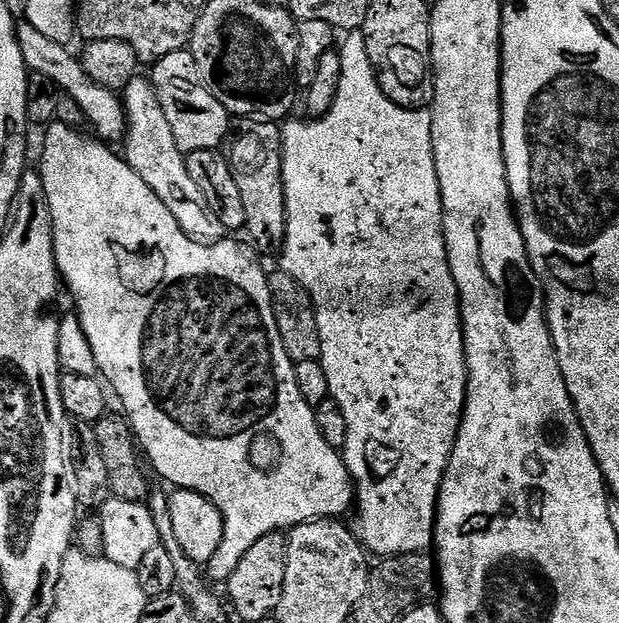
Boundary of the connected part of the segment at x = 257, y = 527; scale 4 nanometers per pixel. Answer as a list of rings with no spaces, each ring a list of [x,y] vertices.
[[[57,122],[49,125],[45,129],[46,137],[42,140],[42,165],[40,171],[42,181],[44,182],[44,194],[46,201],[50,207],[52,214],[52,230],[54,231],[54,253],[56,254],[56,266],[58,267],[58,275],[61,283],[70,287],[70,296],[74,299],[76,315],[80,326],[84,326],[84,334],[88,338],[88,346],[92,346],[92,354],[98,363],[98,371],[101,379],[118,395],[118,400],[122,403],[121,411],[124,413],[127,420],[130,421],[130,426],[134,430],[134,438],[138,442],[139,449],[144,453],[145,459],[148,461],[149,467],[159,472],[168,483],[174,484],[175,489],[187,488],[196,494],[200,494],[204,498],[208,498],[212,502],[212,506],[216,506],[216,510],[220,510],[220,514],[224,518],[224,538],[220,538],[220,547],[216,549],[216,554],[212,554],[208,565],[208,576],[211,581],[224,582],[232,574],[232,570],[236,570],[236,566],[240,566],[240,558],[244,558],[244,554],[248,550],[252,550],[252,546],[256,546],[256,542],[260,538],[264,538],[268,534],[279,530],[289,530],[295,528],[297,524],[302,524],[305,520],[320,520],[323,518],[342,518],[345,517],[345,512],[355,507],[356,493],[354,491],[354,479],[350,477],[350,472],[346,469],[346,462],[343,453],[339,449],[328,446],[328,442],[324,442],[324,434],[320,434],[320,426],[316,426],[316,418],[314,417],[314,408],[304,402],[304,394],[300,394],[300,386],[296,386],[296,370],[294,369],[295,361],[291,360],[288,350],[284,350],[284,342],[280,338],[280,330],[274,321],[274,311],[270,309],[270,277],[267,269],[262,269],[262,264],[257,260],[255,249],[249,243],[237,244],[233,238],[227,238],[217,242],[199,242],[193,240],[188,234],[184,234],[184,230],[180,230],[180,226],[176,222],[176,218],[172,218],[172,210],[168,210],[168,206],[164,206],[164,202],[160,202],[160,198],[156,198],[156,194],[152,194],[152,190],[148,190],[148,182],[144,182],[144,178],[140,178],[140,174],[136,174],[136,170],[132,170],[129,164],[121,155],[118,156],[113,152],[109,143],[103,142],[93,135],[85,136],[84,133],[78,132],[77,127],[69,124],[59,124]]]

